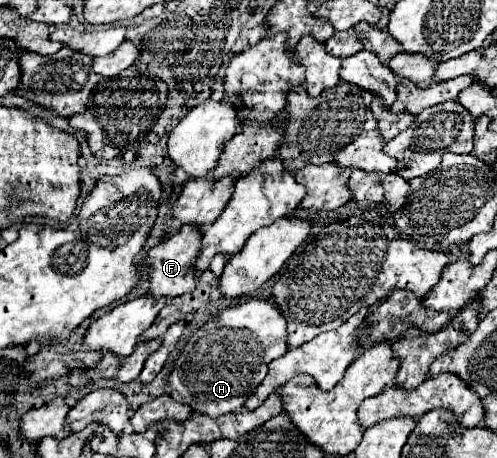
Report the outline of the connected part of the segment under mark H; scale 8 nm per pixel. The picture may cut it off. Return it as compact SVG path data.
M250 299L228 307L194 331L184 345L168 375L170 395L178 403L188 405L194 413L212 419L232 413L244 405L268 375L270 361L282 357L286 351L286 319L270 299Z

